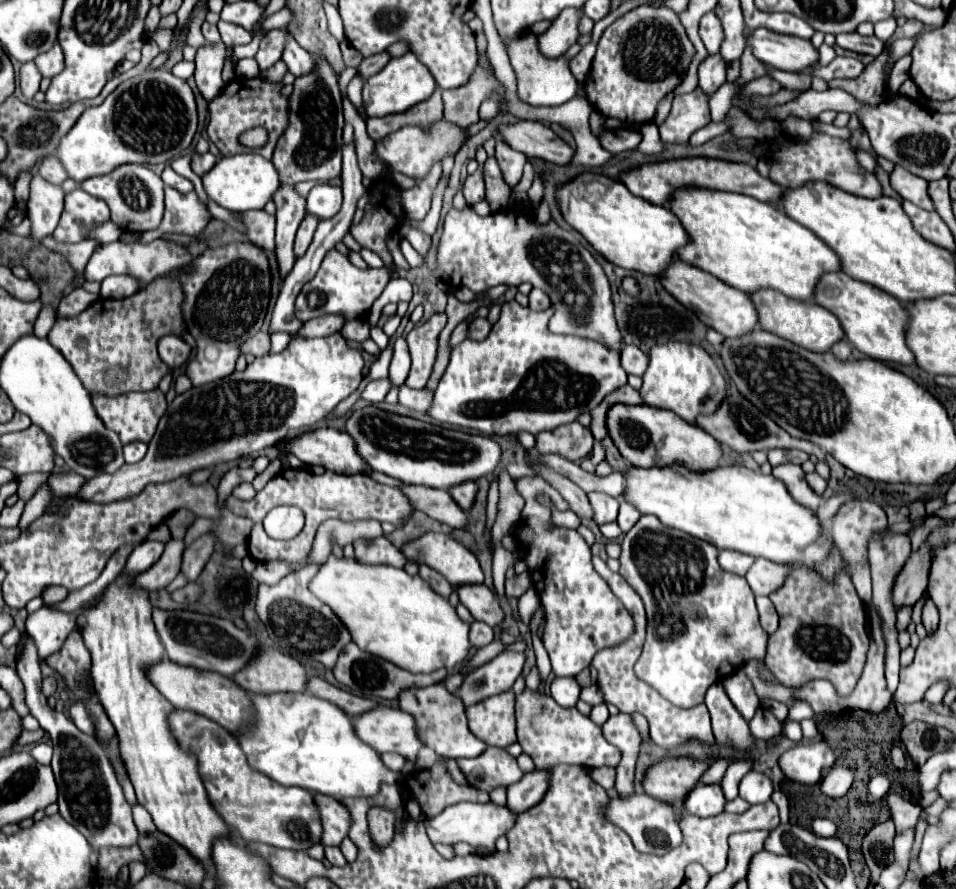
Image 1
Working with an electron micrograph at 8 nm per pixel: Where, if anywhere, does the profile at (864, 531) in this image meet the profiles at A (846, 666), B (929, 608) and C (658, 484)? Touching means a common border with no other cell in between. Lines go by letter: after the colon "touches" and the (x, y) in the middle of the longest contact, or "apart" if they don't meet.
A: touches (855, 588)
B: apart
C: touches (838, 551)

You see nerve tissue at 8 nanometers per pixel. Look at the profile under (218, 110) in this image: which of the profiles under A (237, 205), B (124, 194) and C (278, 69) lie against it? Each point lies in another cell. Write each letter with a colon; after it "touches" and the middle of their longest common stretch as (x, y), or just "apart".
A: touches (249, 152)
B: apart
C: touches (269, 80)

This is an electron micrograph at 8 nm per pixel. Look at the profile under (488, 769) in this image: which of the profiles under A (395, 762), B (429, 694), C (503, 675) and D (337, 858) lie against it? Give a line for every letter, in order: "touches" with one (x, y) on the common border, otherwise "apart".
A: apart
B: touches (473, 756)
C: apart
D: apart

